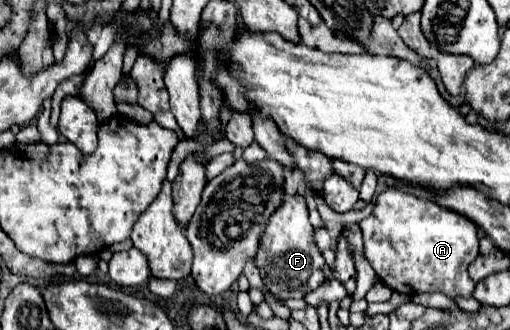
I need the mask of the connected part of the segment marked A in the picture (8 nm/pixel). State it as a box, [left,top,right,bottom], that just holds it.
[359,188,479,298]

